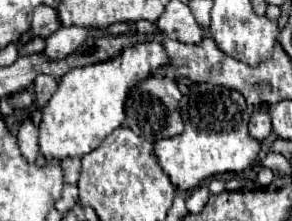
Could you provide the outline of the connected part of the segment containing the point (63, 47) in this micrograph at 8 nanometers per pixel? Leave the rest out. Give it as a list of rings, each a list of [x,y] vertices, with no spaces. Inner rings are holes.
[[[59,27],[53,35],[45,39],[43,55],[51,61],[65,59],[69,53],[73,53],[83,41],[87,39],[87,29],[83,27]]]

